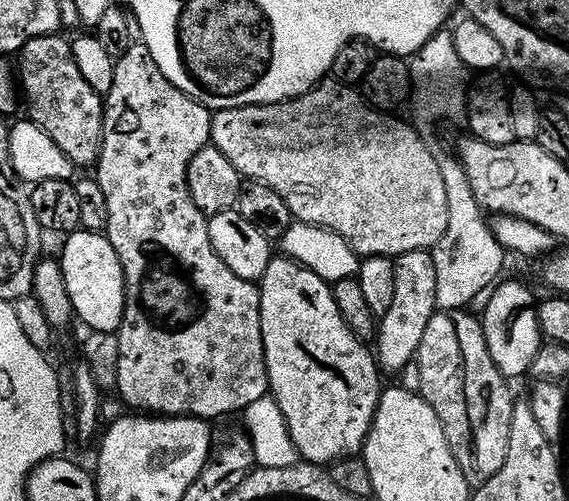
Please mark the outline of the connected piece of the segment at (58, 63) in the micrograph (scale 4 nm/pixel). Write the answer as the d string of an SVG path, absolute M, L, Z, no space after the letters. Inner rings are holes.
M56 32L45 36L33 36L20 48L17 52L17 59L19 58L19 66L17 62L17 86L21 91L22 105L23 102L27 105L26 117L30 121L37 123L47 133L49 140L53 140L53 144L57 144L57 148L61 148L61 152L65 152L65 156L69 156L72 167L87 166L87 168L91 168L94 167L95 162L99 159L99 149L103 139L103 98L97 92L93 92L93 88L89 88L88 82L82 78L81 72L77 69L77 64L73 60L70 41L66 37L63 39L61 35L62 33Z

